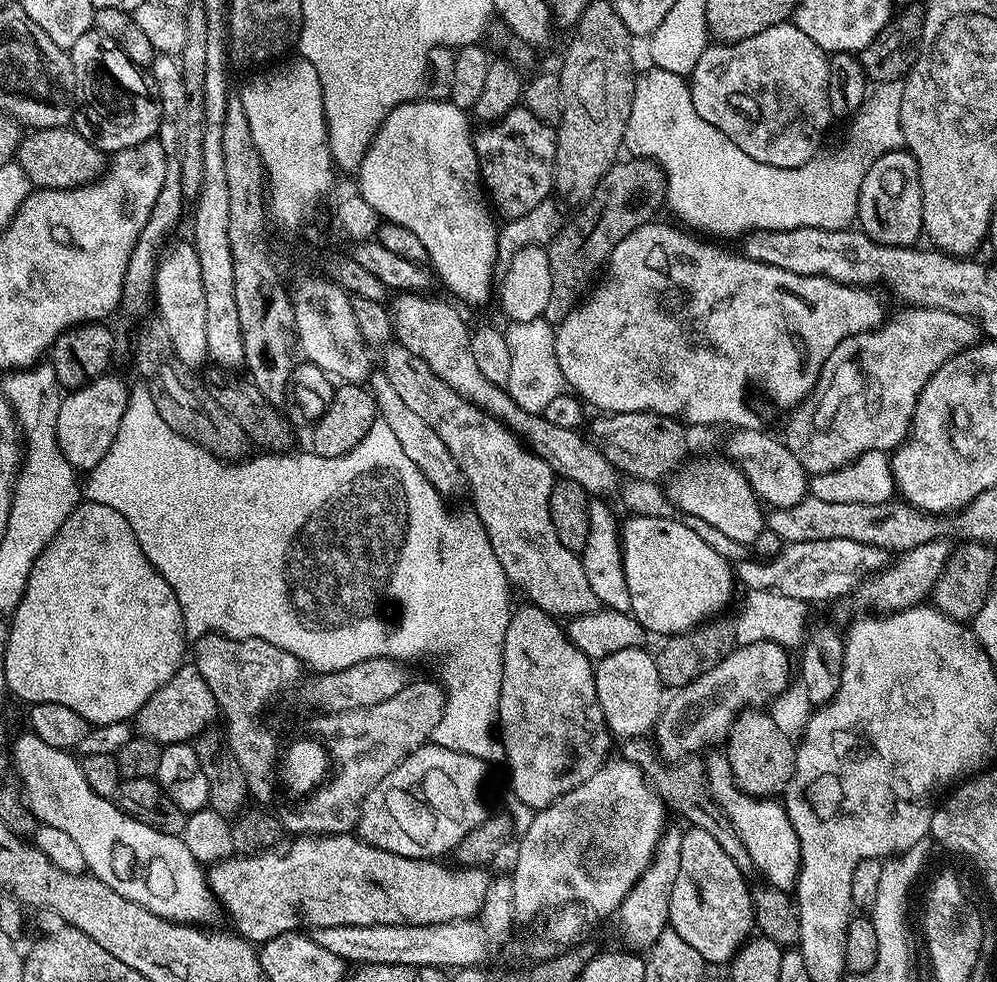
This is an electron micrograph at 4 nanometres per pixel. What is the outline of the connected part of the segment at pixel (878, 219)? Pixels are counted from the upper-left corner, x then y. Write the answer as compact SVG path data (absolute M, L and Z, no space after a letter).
M907 150L882 154L870 166L862 178L862 190L858 194L856 218L859 227L874 242L911 248L921 239L924 231L922 218L922 186L918 174L918 162Z

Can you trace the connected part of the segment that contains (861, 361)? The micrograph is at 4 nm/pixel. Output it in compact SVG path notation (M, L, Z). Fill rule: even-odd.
M908 306L903 310L905 312L898 313L893 320L892 317L885 319L880 327L873 328L870 332L856 334L838 342L838 346L830 350L830 358L826 358L814 390L801 404L791 409L789 416L792 417L784 424L782 439L790 454L802 462L805 472L812 476L826 474L854 462L854 458L870 450L891 453L899 448L908 437L912 415L926 382L930 382L932 375L948 359L981 339L981 325L969 316L937 308Z

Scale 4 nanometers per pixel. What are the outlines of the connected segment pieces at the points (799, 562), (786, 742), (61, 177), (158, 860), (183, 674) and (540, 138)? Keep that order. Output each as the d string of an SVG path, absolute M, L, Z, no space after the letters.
M848 538L822 539L813 542L798 542L785 545L774 559L762 561L758 558L736 564L734 574L747 591L770 590L798 598L807 604L826 602L857 591L868 577L887 567L889 553L880 547L851 541Z
M745 710L737 716L728 732L726 755L736 786L746 794L776 798L794 774L797 745L793 737L782 734L771 714L764 710Z
M75 127L38 128L23 137L16 151L15 163L26 174L33 189L80 188L93 180L99 180L106 171L106 156Z
M24 730L17 738L16 745L12 748L12 760L16 763L17 774L20 775L18 780L22 785L29 812L41 825L49 824L58 830L66 830L66 834L74 838L78 850L82 850L84 867L91 875L106 882L106 886L122 894L122 898L138 902L138 906L150 910L150 914L158 914L176 924L211 925L208 923L218 913L218 901L208 887L205 869L194 858L194 854L186 850L181 837L162 834L146 826L146 822L138 822L130 814L123 812L109 797L94 794L82 774L79 759L71 751L46 746L46 742L42 742L42 738L38 738L38 734L30 730Z
M185 663L154 694L150 694L147 702L140 707L140 711L134 717L134 728L139 735L148 740L154 740L157 744L186 744L195 741L200 733L217 723L218 709L216 699L206 686L206 678L196 669L195 663Z
M517 106L514 110L510 110L510 114L506 114L500 120L481 128L484 129L481 132L479 129L475 133L474 143L476 157L480 163L480 178L486 189L486 196L491 207L499 215L501 212L505 221L522 218L522 214L530 214L530 210L534 210L534 206L538 206L538 202L549 199L554 192L556 128L534 118L534 114L530 114L530 110L523 106Z

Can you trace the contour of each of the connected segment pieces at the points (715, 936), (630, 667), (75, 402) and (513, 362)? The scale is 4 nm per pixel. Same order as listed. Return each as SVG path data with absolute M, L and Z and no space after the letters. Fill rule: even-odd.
M689 827L682 838L682 862L678 866L678 882L670 894L669 925L685 940L691 948L698 950L709 965L727 965L743 946L745 940L753 935L756 923L756 907L752 905L752 891L747 884L746 874L734 866L734 861L726 855L726 850L714 842L706 830Z
M647 647L621 650L616 654L610 654L609 657L595 661L594 664L596 693L598 702L602 706L604 721L613 737L619 738L621 741L647 737L655 729L656 719L660 717L660 710L666 703L666 695L664 696L666 685L658 674L655 655L648 651Z
M112 375L97 376L81 388L69 391L60 401L58 446L66 462L84 474L91 472L98 462L102 462L102 458L106 458L106 450L110 450L118 434L118 426L122 426L122 414L126 414L129 385L124 385L118 377Z
M543 317L530 322L509 321L504 328L506 346L510 349L510 379L505 387L524 411L542 414L553 399L567 391L565 375L557 358L555 327Z

